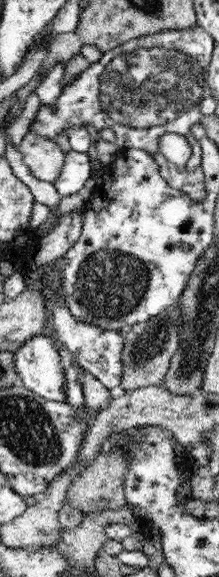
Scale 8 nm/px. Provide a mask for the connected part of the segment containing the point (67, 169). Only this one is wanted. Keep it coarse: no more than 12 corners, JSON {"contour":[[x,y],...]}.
{"contour":[[87,153],[65,154],[54,182],[61,198],[79,192],[91,178]]}

